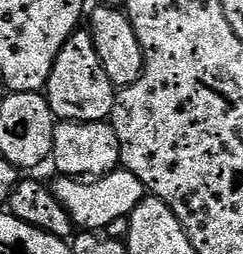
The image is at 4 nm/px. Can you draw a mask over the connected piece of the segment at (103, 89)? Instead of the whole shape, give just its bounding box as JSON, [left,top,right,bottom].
[44,29,116,122]

